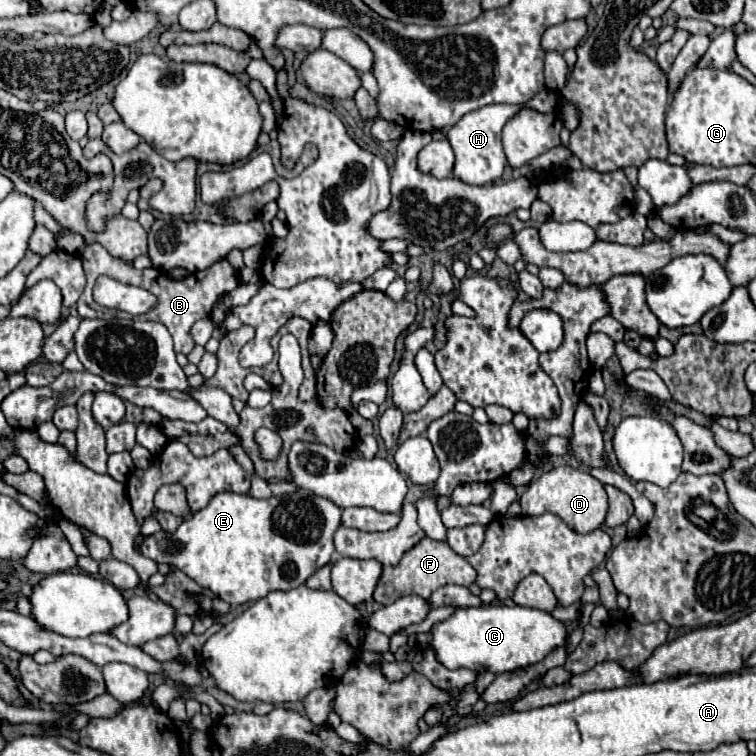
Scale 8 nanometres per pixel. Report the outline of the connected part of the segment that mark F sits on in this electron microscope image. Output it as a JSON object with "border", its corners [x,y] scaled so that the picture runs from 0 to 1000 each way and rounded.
{"border":[[[558,712],[548,725],[542,725],[532,741],[524,749],[511,749],[505,757],[505,765],[495,780],[495,794],[505,802],[519,799],[524,791],[537,786],[550,786],[561,794],[569,791],[574,780],[590,772],[606,772],[606,775],[622,775],[630,767],[627,751],[616,743],[614,735],[603,733],[590,717],[577,717],[571,712]]]}

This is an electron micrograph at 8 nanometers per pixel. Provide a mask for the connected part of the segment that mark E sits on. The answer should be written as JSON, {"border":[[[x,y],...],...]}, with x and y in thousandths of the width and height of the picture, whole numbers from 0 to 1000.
{"border":[[[394,648],[389,653],[362,656],[352,661],[341,661],[328,653],[291,651],[278,661],[272,672],[246,685],[230,706],[209,704],[209,709],[190,712],[185,730],[204,743],[222,743],[225,749],[238,751],[262,775],[278,778],[304,802],[315,802],[344,794],[357,780],[386,780],[392,775],[399,775],[423,749],[434,746],[442,733],[439,712],[444,698],[450,696],[450,683],[452,675],[442,664],[407,648]]]}

